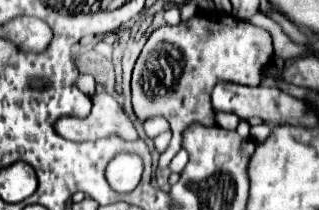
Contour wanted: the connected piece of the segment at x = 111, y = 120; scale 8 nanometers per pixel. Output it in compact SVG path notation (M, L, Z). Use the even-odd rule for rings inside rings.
M109 94L93 96L93 110L87 118L61 118L55 130L69 140L97 140L107 136L119 136L127 142L135 142L137 130L123 114L123 108Z

